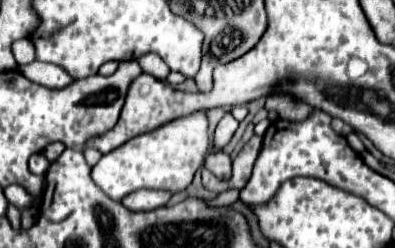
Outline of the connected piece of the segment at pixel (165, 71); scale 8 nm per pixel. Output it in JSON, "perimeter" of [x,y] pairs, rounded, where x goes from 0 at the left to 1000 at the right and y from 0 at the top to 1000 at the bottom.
{"perimeter":[[[372,214],[367,226],[357,226],[347,250],[352,250],[352,266],[367,282],[367,294],[382,298],[382,306],[403,323],[418,323],[430,294],[423,258],[392,214]]]}

